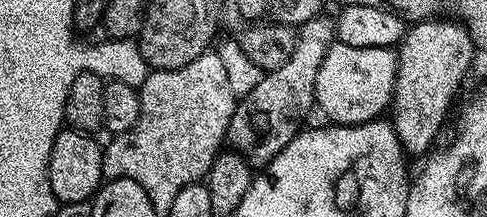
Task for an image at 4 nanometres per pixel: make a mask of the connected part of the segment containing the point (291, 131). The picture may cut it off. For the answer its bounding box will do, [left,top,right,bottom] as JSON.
[226,16,336,167]

